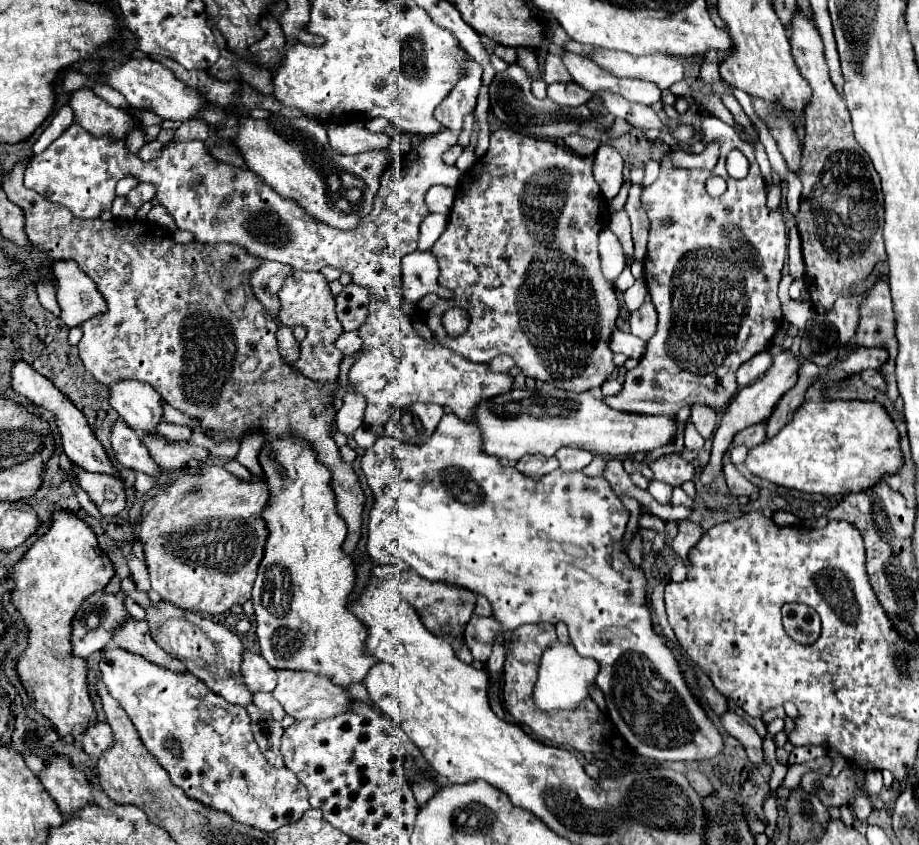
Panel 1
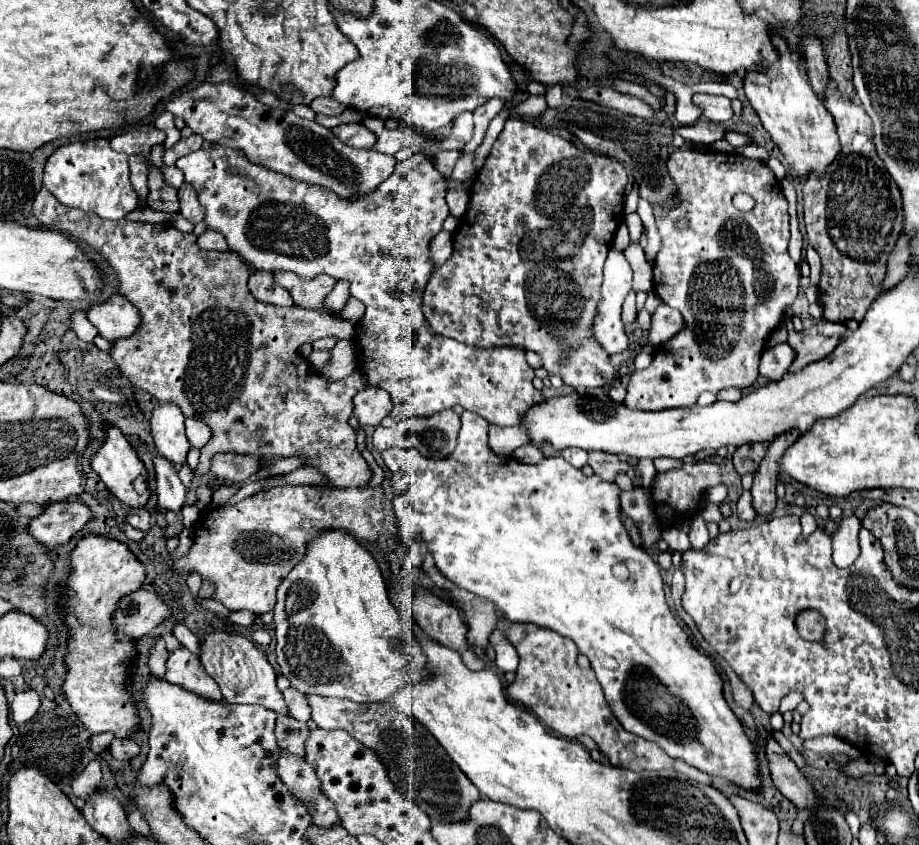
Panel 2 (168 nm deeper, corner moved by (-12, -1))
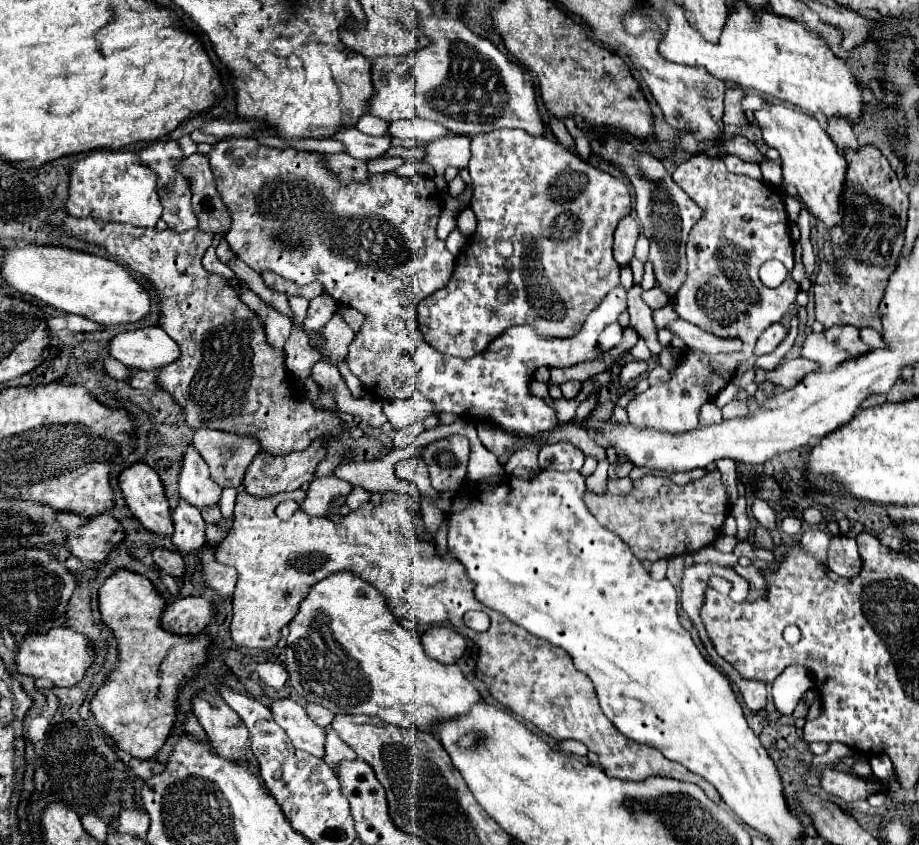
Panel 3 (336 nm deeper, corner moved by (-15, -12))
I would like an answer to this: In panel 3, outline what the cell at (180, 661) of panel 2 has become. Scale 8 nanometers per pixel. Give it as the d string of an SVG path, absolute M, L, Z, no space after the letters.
M200 693L200 697L192 701L192 711L204 727L216 755L234 763L244 763L248 759L250 733L230 705L208 693Z

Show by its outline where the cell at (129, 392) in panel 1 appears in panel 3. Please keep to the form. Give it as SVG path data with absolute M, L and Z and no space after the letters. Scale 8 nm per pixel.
M188 447L182 459L182 471L180 471L180 495L184 501L198 509L206 507L218 507L222 487L214 483L210 477L206 461L200 457L200 453L194 447Z

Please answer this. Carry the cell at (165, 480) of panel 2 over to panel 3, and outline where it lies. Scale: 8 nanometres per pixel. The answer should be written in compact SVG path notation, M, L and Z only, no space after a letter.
M186 501L174 509L174 535L172 543L180 555L196 553L202 545L206 545L206 523L198 509L192 509Z

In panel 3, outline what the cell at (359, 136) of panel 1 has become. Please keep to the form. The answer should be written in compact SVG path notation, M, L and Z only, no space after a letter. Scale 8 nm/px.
M446 135L442 139L436 139L426 145L428 157L426 163L430 163L438 177L444 173L446 167L464 169L470 161L470 137L466 135Z

